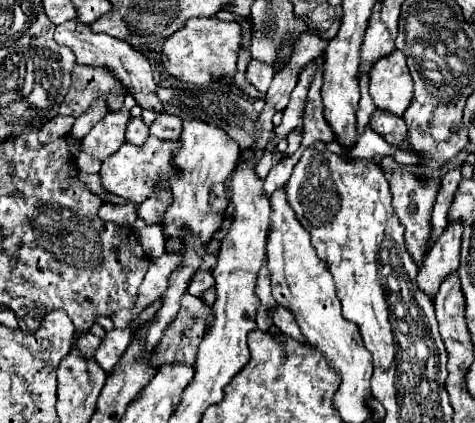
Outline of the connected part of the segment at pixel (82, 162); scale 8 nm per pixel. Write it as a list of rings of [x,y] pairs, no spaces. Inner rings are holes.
[[[81,152],[76,159],[77,168],[86,174],[98,174],[101,169],[102,162],[86,153]]]

